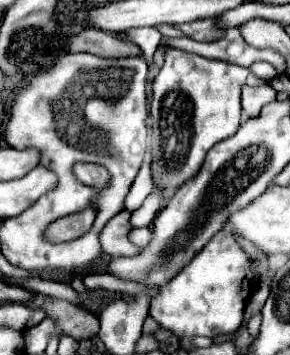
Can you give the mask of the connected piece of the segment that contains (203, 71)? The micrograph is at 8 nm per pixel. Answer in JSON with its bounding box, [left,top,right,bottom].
[150,47,265,199]

